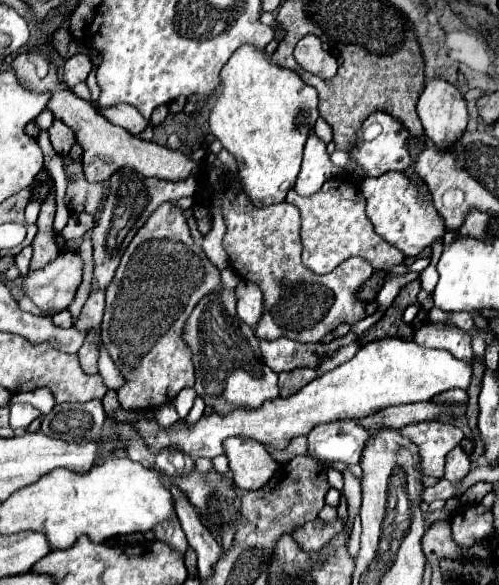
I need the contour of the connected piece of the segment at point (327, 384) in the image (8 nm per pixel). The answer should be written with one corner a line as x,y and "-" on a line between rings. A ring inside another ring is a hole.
383,338
365,344
349,362
315,378
313,382
303,386
297,394
289,398
269,400
257,410
237,408
227,416
219,416
213,412
211,416
201,416
201,420
193,428
187,428
183,420
179,420
171,428
161,428
155,420
151,422
141,420
135,424
135,428
141,432
151,450
161,450
163,446
177,446
183,452
187,452
191,458
199,456
215,458
223,454
221,442
229,436
253,438
257,442
271,444
275,448
285,448
291,438
309,434
321,422
331,422
341,418
363,420
387,406
425,402
453,388
467,390
471,378
473,378
473,366
465,360
455,358
447,350
419,346
415,340

